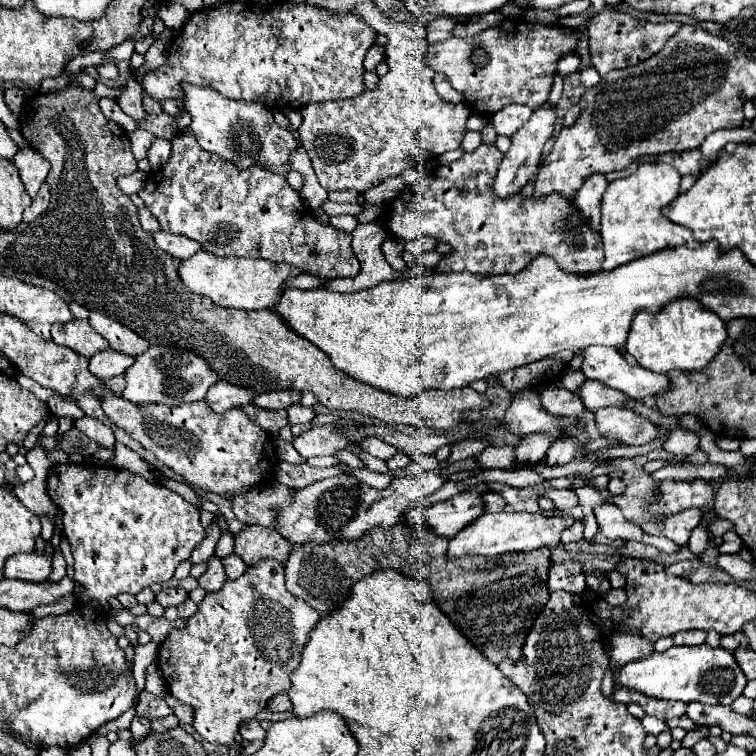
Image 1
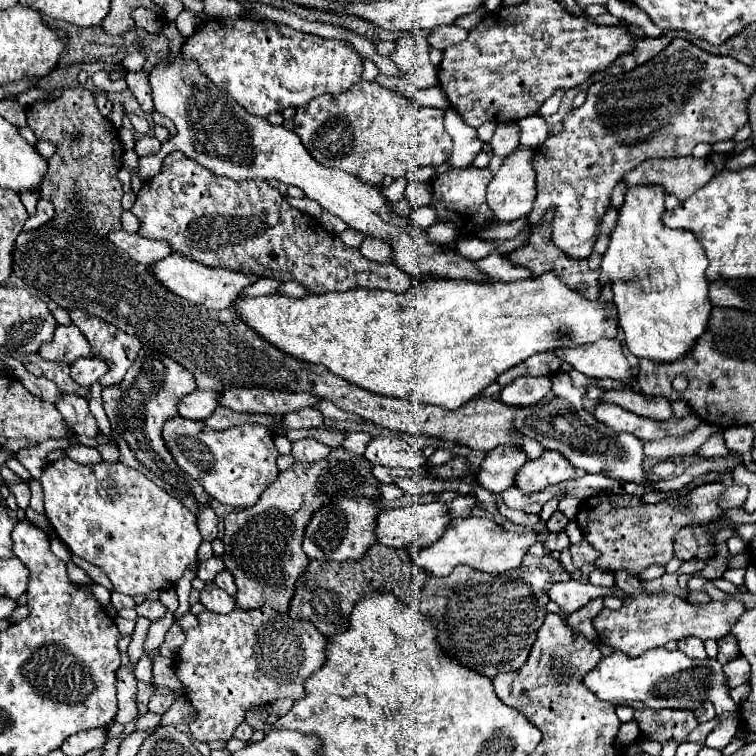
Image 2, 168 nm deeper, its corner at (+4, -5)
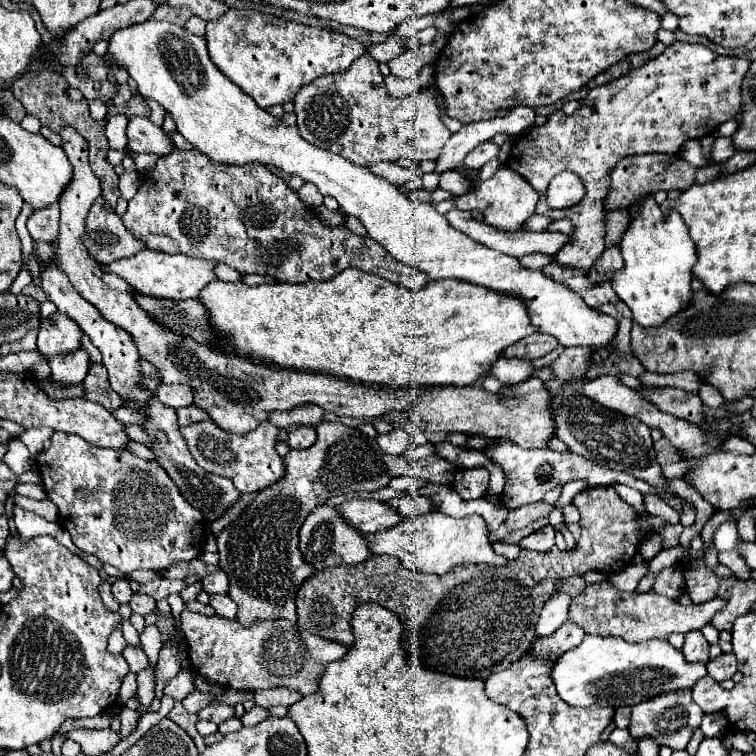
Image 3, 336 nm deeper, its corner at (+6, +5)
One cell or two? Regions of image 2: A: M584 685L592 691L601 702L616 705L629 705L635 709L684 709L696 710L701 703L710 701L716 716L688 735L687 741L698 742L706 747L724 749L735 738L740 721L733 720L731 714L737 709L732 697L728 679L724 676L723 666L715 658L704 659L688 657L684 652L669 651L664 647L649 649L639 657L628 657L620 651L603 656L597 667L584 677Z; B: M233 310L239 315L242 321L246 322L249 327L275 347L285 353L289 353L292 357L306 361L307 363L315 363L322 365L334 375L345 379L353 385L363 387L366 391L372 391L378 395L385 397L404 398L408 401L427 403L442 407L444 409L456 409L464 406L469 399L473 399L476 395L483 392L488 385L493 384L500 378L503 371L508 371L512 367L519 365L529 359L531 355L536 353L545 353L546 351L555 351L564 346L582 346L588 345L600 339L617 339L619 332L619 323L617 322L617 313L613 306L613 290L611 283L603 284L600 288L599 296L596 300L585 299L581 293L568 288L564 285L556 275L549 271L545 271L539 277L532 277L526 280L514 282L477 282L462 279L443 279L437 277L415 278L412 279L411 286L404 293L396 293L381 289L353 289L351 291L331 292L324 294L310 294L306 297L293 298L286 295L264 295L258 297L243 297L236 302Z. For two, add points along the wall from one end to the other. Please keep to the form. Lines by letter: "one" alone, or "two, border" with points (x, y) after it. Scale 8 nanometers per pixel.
A: two, border (716, 716), (720, 718), (720, 722), (705, 737), (703, 744)
B: one

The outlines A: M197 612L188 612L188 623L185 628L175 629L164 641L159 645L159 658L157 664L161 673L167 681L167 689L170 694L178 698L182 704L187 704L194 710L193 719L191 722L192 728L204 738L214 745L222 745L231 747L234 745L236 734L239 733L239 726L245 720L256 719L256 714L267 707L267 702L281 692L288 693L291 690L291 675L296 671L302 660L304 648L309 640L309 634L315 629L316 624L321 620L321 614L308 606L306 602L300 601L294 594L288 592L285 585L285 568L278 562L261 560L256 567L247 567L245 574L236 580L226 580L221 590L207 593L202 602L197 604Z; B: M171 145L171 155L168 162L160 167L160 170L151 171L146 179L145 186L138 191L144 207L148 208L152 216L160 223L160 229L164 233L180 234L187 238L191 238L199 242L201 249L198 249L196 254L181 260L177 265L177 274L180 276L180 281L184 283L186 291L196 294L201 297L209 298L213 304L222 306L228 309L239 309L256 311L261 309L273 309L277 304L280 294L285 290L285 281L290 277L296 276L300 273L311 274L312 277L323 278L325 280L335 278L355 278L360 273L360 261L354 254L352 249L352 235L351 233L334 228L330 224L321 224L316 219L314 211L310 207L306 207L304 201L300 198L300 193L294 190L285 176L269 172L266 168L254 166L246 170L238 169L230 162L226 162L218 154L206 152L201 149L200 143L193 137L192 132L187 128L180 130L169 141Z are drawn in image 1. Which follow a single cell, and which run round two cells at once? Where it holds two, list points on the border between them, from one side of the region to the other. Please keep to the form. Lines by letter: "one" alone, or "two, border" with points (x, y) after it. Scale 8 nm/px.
A: one
B: two, border (200, 249), (214, 255), (253, 257), (285, 262), (294, 265), (301, 272)

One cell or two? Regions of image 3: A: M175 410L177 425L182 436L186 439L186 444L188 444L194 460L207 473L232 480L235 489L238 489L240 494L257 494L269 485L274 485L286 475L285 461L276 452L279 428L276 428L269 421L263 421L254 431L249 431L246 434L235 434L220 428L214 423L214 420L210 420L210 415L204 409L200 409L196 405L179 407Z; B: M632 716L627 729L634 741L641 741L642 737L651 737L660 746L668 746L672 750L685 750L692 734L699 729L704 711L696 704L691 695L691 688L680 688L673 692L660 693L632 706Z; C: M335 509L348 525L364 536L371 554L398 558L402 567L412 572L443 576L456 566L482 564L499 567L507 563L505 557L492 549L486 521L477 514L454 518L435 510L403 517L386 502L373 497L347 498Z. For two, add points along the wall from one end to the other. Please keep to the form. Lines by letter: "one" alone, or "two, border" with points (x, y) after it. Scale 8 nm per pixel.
A: two, border (209, 420), (191, 422), (180, 428)
B: one
C: two, border (403, 517), (396, 524), (388, 528), (367, 533), (364, 536)

